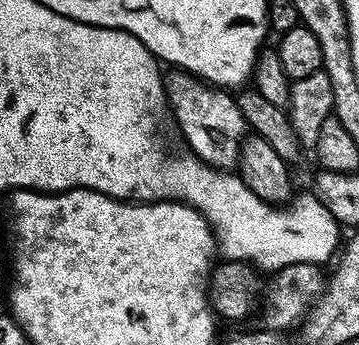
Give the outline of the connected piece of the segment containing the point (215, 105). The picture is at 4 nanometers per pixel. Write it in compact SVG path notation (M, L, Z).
M182 71L172 72L172 77L168 76L165 81L165 101L175 112L175 121L179 124L179 129L183 132L183 137L187 140L187 145L192 154L204 161L211 168L220 171L235 171L240 168L243 143L249 136L249 128L245 115L238 110L236 98L230 92L222 91L217 87L212 87L206 81L191 76L190 73Z

